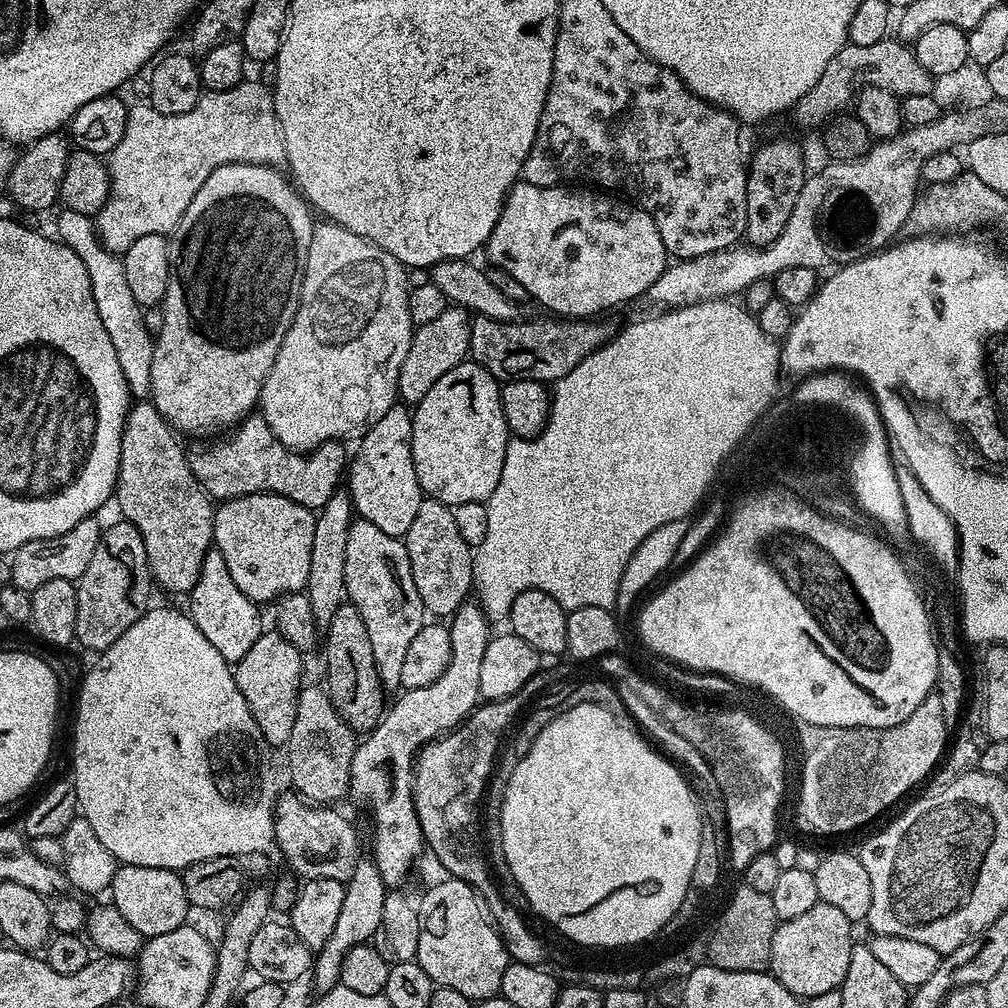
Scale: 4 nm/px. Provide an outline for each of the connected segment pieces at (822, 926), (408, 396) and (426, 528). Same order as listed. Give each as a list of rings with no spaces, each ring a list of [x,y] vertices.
[[[819,902],[810,906],[806,914],[777,923],[774,930],[774,942],[770,946],[771,975],[775,976],[778,982],[782,982],[782,986],[786,986],[790,994],[801,998],[811,998],[818,994],[837,991],[846,978],[846,970],[850,970],[850,954],[854,947],[852,928],[854,928],[853,921],[848,920],[846,914],[842,914],[842,910]]]
[[[449,306],[445,312],[438,314],[438,318],[419,325],[413,331],[410,350],[406,350],[406,358],[398,374],[398,396],[405,405],[415,406],[419,400],[426,398],[426,390],[430,390],[442,374],[469,359],[471,325],[472,316],[465,309]]]
[[[425,497],[418,506],[417,517],[404,537],[414,586],[422,599],[425,611],[434,618],[450,618],[455,615],[469,597],[474,586],[473,549],[470,548],[458,526],[455,525],[452,508],[436,499]]]

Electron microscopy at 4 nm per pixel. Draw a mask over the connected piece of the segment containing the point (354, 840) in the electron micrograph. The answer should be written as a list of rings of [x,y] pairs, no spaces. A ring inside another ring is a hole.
[[[281,791],[276,797],[276,811],[272,818],[276,831],[275,847],[280,847],[281,854],[288,859],[297,877],[348,881],[354,874],[354,866],[362,858],[355,826],[342,813],[335,812],[335,807],[317,806],[295,791],[287,791]]]

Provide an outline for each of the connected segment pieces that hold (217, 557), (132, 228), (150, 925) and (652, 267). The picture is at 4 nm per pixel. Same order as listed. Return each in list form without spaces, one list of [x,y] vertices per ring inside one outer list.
[[[211,547],[205,554],[198,582],[191,592],[187,593],[186,600],[188,615],[192,617],[198,630],[206,634],[210,646],[214,646],[218,654],[222,654],[225,662],[235,666],[242,658],[246,658],[250,646],[254,646],[254,642],[258,642],[262,634],[261,609],[250,598],[246,598],[242,590],[238,590],[234,578],[230,578],[230,570],[226,570],[226,558],[222,558],[216,547]]]
[[[248,78],[236,84],[230,90],[205,91],[194,106],[194,110],[190,110],[186,114],[162,114],[158,110],[154,110],[152,105],[147,102],[136,105],[133,103],[128,109],[126,134],[122,134],[122,142],[118,142],[118,146],[114,146],[114,150],[110,153],[110,159],[107,161],[108,173],[110,174],[110,194],[102,206],[102,210],[96,213],[94,217],[96,235],[100,243],[111,252],[123,254],[126,250],[130,250],[130,246],[134,246],[134,242],[138,242],[138,238],[146,238],[146,234],[162,236],[175,230],[182,214],[186,214],[186,206],[190,206],[190,202],[194,202],[194,194],[198,194],[198,190],[202,190],[202,182],[206,182],[206,178],[210,178],[210,174],[214,174],[214,170],[218,170],[218,166],[223,164],[271,164],[280,166],[284,163],[284,139],[280,133],[280,123],[276,117],[269,85],[255,84],[251,78]]]
[[[120,864],[112,879],[110,902],[146,938],[158,934],[170,934],[189,919],[190,905],[184,889],[184,878],[179,871],[154,866],[130,866]]]
[[[517,182],[509,190],[507,198],[504,199],[504,209],[488,239],[486,253],[488,252],[489,261],[487,263],[493,268],[500,268],[506,274],[510,274],[510,278],[518,278],[518,282],[522,282],[522,286],[526,286],[529,297],[533,301],[536,299],[542,307],[549,308],[552,311],[549,313],[560,318],[596,318],[604,314],[600,312],[606,311],[607,308],[616,308],[619,304],[626,303],[627,300],[638,299],[639,296],[641,299],[648,293],[650,286],[654,286],[656,279],[663,274],[670,257],[664,248],[662,234],[658,234],[658,226],[654,226],[654,218],[650,218],[650,214],[646,214],[635,203],[623,202],[624,204],[619,204],[618,201],[611,200],[611,198],[616,198],[608,194],[597,194],[592,190],[584,190],[584,193],[571,192],[568,188],[571,187],[543,188],[542,186]]]

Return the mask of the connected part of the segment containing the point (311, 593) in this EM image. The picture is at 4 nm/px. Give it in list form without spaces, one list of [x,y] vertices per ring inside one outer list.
[[[337,490],[315,513],[314,543],[310,546],[310,578],[306,593],[310,607],[316,619],[317,629],[326,630],[330,626],[330,618],[334,618],[334,610],[345,601],[346,590],[346,537],[350,534],[350,526],[354,519],[352,498],[347,491]]]

